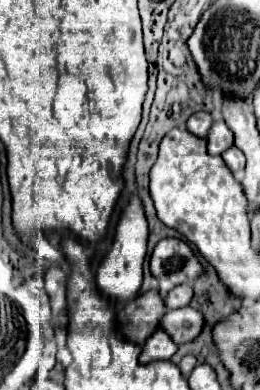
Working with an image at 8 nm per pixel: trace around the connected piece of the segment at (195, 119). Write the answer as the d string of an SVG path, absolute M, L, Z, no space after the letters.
M195 112L189 120L187 120L187 128L189 132L193 132L195 136L205 138L209 134L209 128L213 124L213 118L209 112Z

